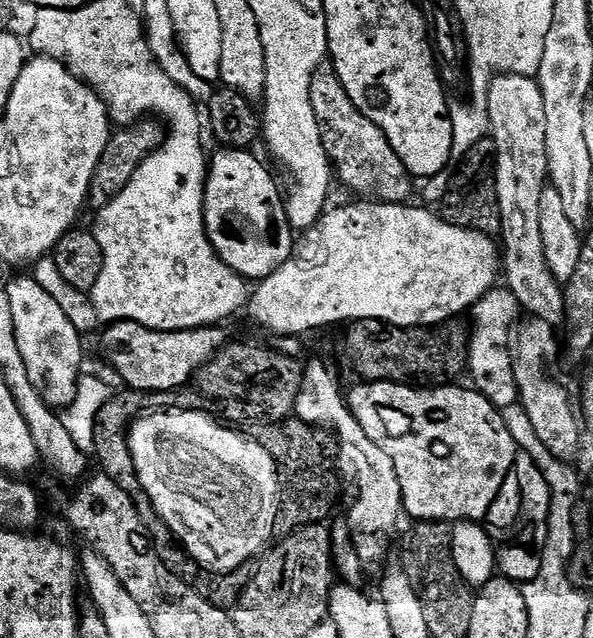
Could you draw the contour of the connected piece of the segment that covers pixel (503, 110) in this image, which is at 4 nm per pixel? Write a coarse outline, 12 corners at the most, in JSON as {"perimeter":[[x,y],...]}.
{"perimeter":[[494,76],[503,281],[526,314],[557,327],[539,199],[547,115],[531,77]]}

